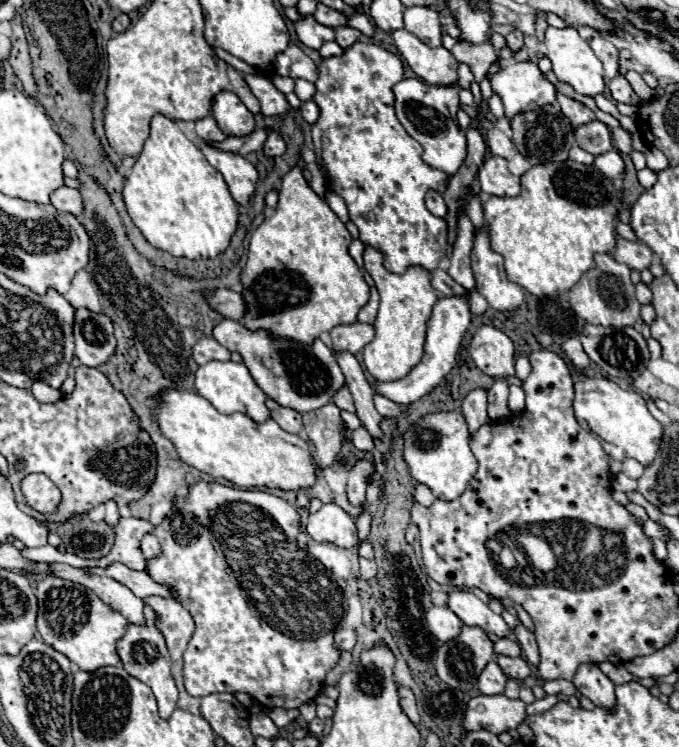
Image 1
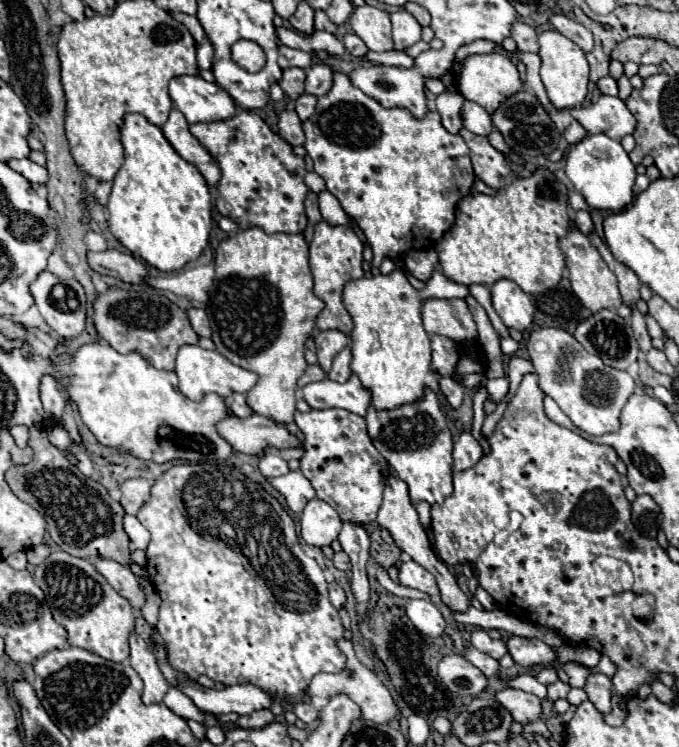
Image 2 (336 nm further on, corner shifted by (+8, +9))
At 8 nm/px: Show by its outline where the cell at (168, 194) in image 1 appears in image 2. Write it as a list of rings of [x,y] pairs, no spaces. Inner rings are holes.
[[[126,113],[120,125],[120,141],[124,147],[124,165],[114,177],[112,193],[106,203],[108,209],[108,225],[114,239],[126,247],[134,257],[138,255],[148,265],[160,271],[178,271],[188,261],[198,259],[198,255],[208,245],[210,229],[212,229],[212,199],[204,177],[196,167],[184,161],[172,145],[162,135],[160,127],[150,125],[138,113]]]

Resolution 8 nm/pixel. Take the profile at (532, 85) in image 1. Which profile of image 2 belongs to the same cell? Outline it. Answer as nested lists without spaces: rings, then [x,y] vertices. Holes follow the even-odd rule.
[[[500,53],[468,55],[462,65],[462,71],[456,77],[456,89],[464,99],[478,103],[488,113],[492,113],[496,111],[498,103],[502,103],[508,95],[514,95],[518,89],[522,89],[522,79],[518,75],[516,65],[506,55],[500,55]]]

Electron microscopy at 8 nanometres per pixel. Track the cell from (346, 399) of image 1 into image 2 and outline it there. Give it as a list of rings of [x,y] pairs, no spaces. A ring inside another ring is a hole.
[[[346,345],[346,347],[334,357],[334,365],[332,365],[330,373],[328,373],[328,379],[338,381],[338,383],[346,383],[346,381],[350,379],[350,375],[352,375],[352,371],[350,371],[350,359],[352,359],[350,347]]]

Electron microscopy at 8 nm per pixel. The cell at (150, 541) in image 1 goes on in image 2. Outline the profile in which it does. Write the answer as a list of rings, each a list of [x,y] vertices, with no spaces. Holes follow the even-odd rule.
[[[128,479],[120,485],[120,491],[122,491],[120,505],[128,515],[136,515],[138,509],[148,501],[150,487],[152,483],[148,479]]]

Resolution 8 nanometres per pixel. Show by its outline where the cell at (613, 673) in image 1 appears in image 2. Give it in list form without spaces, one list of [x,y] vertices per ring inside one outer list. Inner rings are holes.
[[[504,689],[494,699],[512,713],[514,721],[518,721],[522,725],[542,719],[540,699],[536,699],[536,695],[532,695],[532,693],[524,693],[518,689]]]

